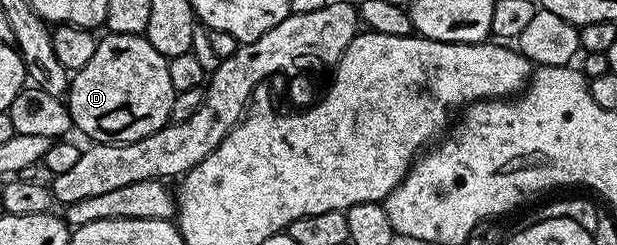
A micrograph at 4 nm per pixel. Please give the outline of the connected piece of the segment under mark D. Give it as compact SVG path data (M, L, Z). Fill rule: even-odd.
M110 33L104 34L104 39L100 38L95 45L93 57L89 57L89 62L86 63L81 70L74 72L70 76L65 102L71 121L76 132L80 131L83 135L88 135L91 138L92 144L97 143L132 143L133 141L141 141L145 137L149 137L153 133L157 133L161 128L167 126L171 118L171 110L173 109L173 101L176 97L176 92L173 89L173 81L169 81L169 65L166 57L161 53L157 53L157 49L153 49L153 45L149 45L149 41L143 35L113 35Z

